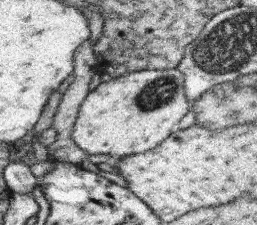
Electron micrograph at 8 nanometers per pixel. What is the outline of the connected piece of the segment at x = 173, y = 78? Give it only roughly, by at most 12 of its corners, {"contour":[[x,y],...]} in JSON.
{"contour":[[177,68],[111,78],[71,138],[111,161],[157,148],[190,112]]}

